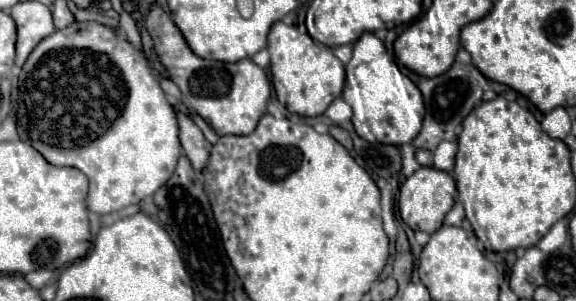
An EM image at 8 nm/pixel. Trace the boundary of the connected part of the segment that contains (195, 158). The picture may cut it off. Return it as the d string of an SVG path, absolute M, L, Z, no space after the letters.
M176 113L176 119L178 119L178 125L180 125L182 151L190 159L192 167L196 171L202 171L206 161L208 161L208 157L210 157L212 145L206 141L206 137L198 129L198 125L186 113Z

